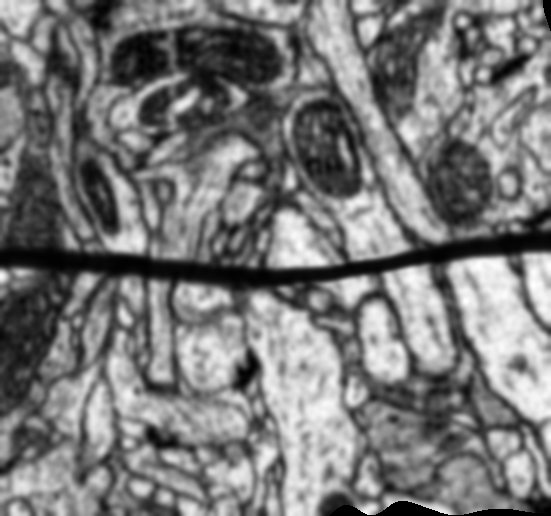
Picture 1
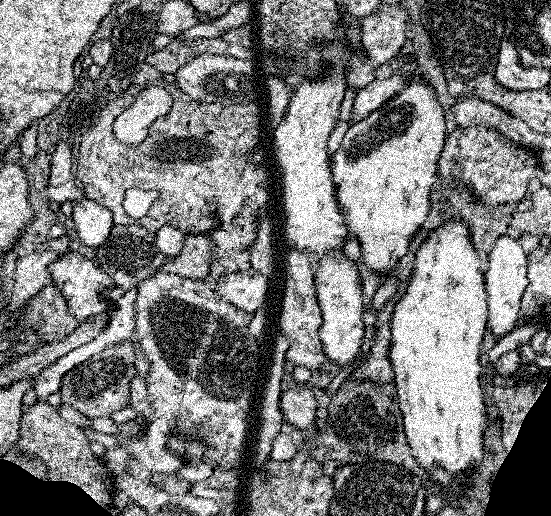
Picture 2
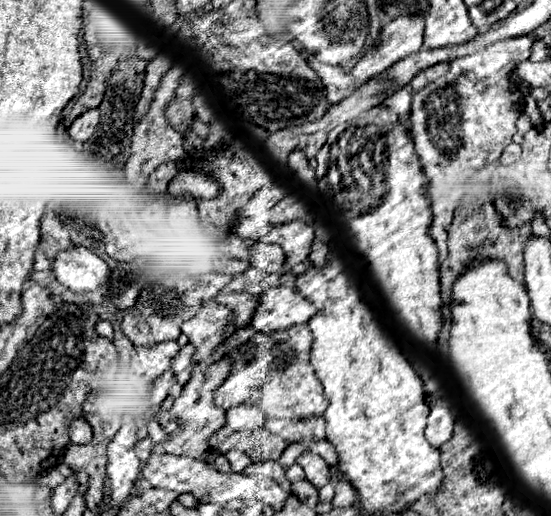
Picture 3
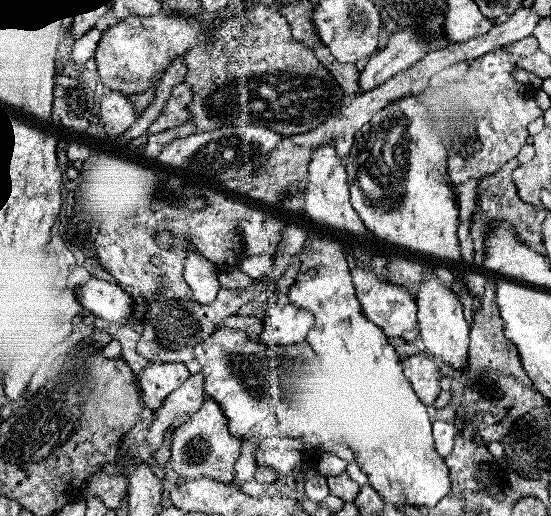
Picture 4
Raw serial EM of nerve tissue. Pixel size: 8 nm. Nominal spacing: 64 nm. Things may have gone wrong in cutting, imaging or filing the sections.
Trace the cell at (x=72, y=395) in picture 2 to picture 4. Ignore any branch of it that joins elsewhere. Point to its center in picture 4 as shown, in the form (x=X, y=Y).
(x=202, y=447)

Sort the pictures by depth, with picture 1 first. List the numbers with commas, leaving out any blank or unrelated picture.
1, 3, 4, 2

